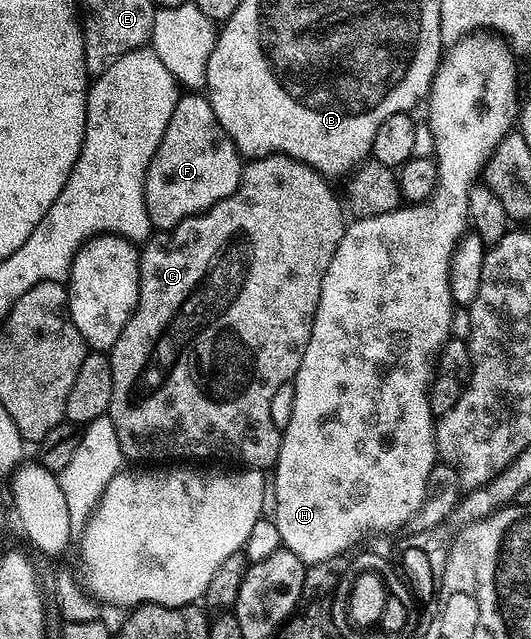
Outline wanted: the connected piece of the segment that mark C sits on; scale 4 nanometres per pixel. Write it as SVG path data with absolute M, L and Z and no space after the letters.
M271 153L271 155L269 155L269 157L258 157L258 158L255 158L255 159L252 159L252 160L249 160L249 161L248 161L248 162L247 162L247 164L245 164L245 165L244 165L244 166L243 166L243 168L241 168L241 170L240 170L240 182L239 182L239 183L238 183L238 187L237 187L237 188L236 188L236 190L234 190L234 192L233 192L233 193L231 193L231 194L230 194L230 196L229 196L229 197L227 197L227 198L226 198L226 199L222 199L222 200L221 200L221 201L219 201L219 202L218 202L218 203L214 203L214 204L213 204L213 205L211 205L211 206L210 206L210 208L208 208L208 210L207 210L207 211L205 211L205 212L204 212L204 213L199 213L199 214L198 214L198 215L194 215L194 216L193 216L193 217L187 217L187 218L186 218L186 220L184 220L184 221L183 221L183 222L182 222L182 223L178 223L178 224L177 224L177 225L175 225L175 226L174 226L174 227L173 227L173 228L172 228L172 229L169 229L169 230L167 230L167 231L160 231L160 232L157 232L157 233L156 233L156 234L155 234L155 235L152 235L152 236L149 236L149 238L148 238L148 240L147 240L147 241L145 241L145 242L143 242L143 245L142 245L142 248L141 248L141 249L140 249L140 294L139 294L139 295L138 295L138 303L137 303L137 304L136 304L136 310L134 310L134 312L133 312L133 313L132 313L132 314L131 314L131 315L130 315L130 319L129 319L129 320L128 320L128 322L127 322L127 323L126 323L126 327L122 327L122 335L118 335L118 343L114 343L114 347L113 347L113 348L112 348L112 349L111 349L111 350L110 350L110 360L111 360L111 363L112 363L112 374L113 374L113 375L114 375L114 391L110 391L110 407L109 407L109 408L108 408L108 411L107 411L107 414L106 414L106 415L107 415L107 416L108 416L108 417L109 417L109 418L110 418L110 420L112 420L112 422L113 422L113 423L114 423L114 431L115 431L115 433L117 433L117 434L118 434L118 447L122 447L122 451L123 451L123 452L124 452L124 455L125 455L125 458L127 458L127 460L128 460L128 461L129 461L129 462L132 462L132 463L168 463L168 462L171 462L171 461L168 461L168 460L170 460L170 459L171 459L171 457L221 457L221 459L222 459L222 460L224 460L224 461L237 461L237 462L236 462L236 463L235 463L235 464L236 464L236 465L237 465L237 466L240 466L240 467L247 467L247 468L249 468L249 469L259 469L259 470L261 470L261 471L268 471L268 470L271 470L271 469L272 469L272 468L273 468L273 466L275 466L275 463L276 463L276 460L277 460L277 459L278 459L278 451L279 451L279 450L280 450L280 434L281 434L281 432L282 432L282 431L281 431L281 429L279 429L279 427L277 427L277 426L276 426L276 424L275 424L275 423L274 423L274 419L270 419L270 399L274 399L274 395L275 395L275 394L276 394L276 392L278 392L278 387L282 387L282 386L283 386L283 385L286 385L286 384L289 384L289 382L291 382L291 381L292 381L292 380L293 380L293 378L295 378L295 375L296 375L296 372L297 372L297 371L298 371L298 367L299 367L299 366L300 366L300 364L301 364L301 363L302 363L302 355L306 355L306 343L310 343L310 335L311 335L311 334L312 334L312 328L313 328L313 327L314 327L314 315L315 315L315 314L316 314L316 312L317 312L317 311L318 311L318 299L319 299L319 298L320 298L320 292L321 292L321 291L322 291L322 279L323 279L323 278L324 278L324 276L325 276L325 275L326 275L326 267L330 267L330 259L334 259L334 251L338 251L338 243L342 243L342 235L343 235L343 234L344 234L344 230L345 230L345 228L346 228L346 220L345 220L345 221L344 221L344 213L345 213L345 217L346 217L346 209L345 209L345 206L344 206L344 205L343 205L343 204L342 204L342 201L341 201L341 198L340 198L340 201L339 201L339 199L338 199L338 198L336 198L336 195L335 195L335 193L334 193L334 192L333 192L333 191L332 191L332 190L331 190L331 189L330 189L330 188L329 188L329 187L328 187L328 185L329 185L329 182L328 182L328 181L327 181L327 180L326 180L326 179L325 179L325 178L324 178L324 177L323 177L323 176L321 176L321 174L320 174L320 173L319 173L319 172L317 172L317 170L316 170L316 169L312 169L312 168L311 168L311 167L310 167L310 166L308 166L308 165L306 165L306 164L304 164L304 163L302 163L302 162L301 162L301 161L296 161L296 160L294 160L294 159L293 159L293 157L286 157L286 156L284 156L284 155L282 155L282 154L281 154L281 153Z

